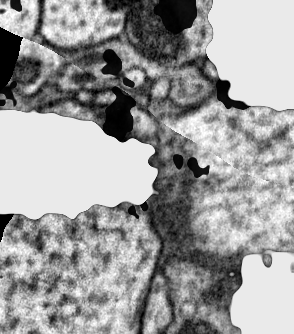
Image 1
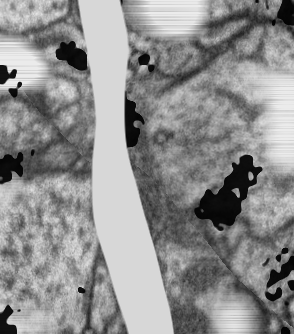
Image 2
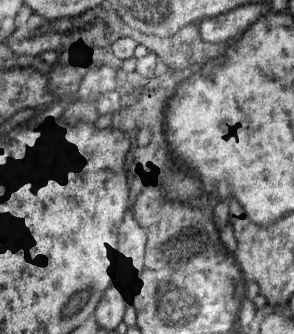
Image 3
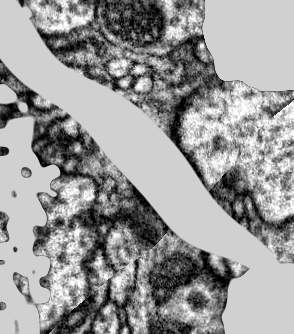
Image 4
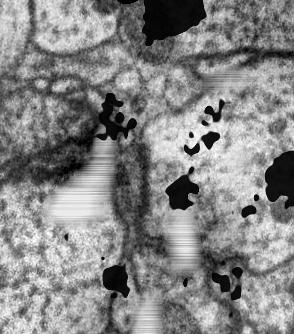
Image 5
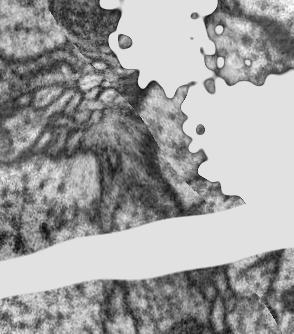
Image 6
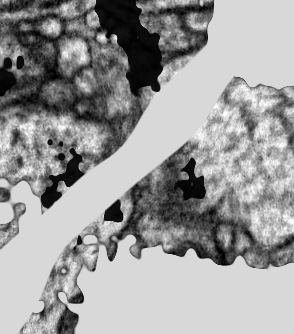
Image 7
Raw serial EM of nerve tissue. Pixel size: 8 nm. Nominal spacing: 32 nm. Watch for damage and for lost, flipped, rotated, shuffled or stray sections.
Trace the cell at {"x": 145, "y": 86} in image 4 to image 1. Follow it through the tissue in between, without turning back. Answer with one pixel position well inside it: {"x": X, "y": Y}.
{"x": 159, "y": 89}

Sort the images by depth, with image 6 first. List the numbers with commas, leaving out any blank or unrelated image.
6, 4, 3, 7, 2, 1, 5

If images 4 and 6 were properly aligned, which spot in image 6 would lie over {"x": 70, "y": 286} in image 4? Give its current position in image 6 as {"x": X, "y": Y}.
{"x": 87, "y": 330}

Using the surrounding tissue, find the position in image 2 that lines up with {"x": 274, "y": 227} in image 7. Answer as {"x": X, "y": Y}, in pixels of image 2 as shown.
{"x": 274, "y": 209}

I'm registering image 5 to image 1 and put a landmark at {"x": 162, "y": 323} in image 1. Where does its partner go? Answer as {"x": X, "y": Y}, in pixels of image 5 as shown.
{"x": 132, "y": 308}

